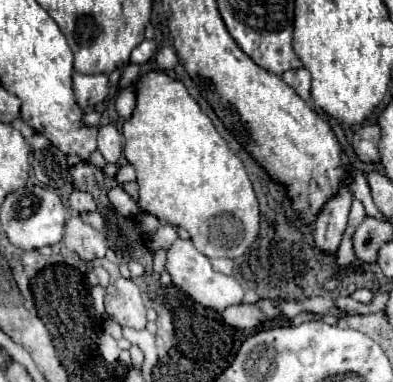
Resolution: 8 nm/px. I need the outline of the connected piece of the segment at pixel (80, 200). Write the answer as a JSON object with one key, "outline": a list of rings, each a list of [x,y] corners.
{"outline":[[[77,190],[69,196],[69,204],[75,212],[95,212],[97,210],[97,202],[93,200],[93,196],[85,192],[77,192]]]}

